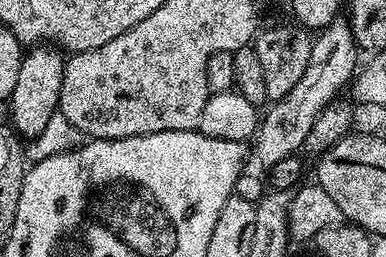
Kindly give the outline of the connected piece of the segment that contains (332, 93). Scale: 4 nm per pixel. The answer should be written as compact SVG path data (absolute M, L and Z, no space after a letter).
M347 21L331 23L313 38L310 65L306 65L306 73L302 73L298 85L294 85L294 89L290 89L284 99L275 100L267 108L269 111L263 112L260 125L256 128L256 155L265 163L265 168L270 169L287 155L297 154L303 148L306 135L314 121L318 120L318 115L341 94L339 91L344 85L346 87L353 82L358 67L356 55L358 48Z

